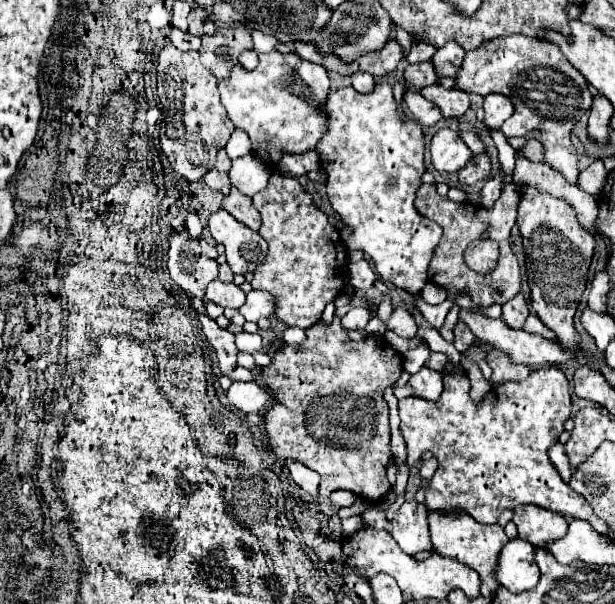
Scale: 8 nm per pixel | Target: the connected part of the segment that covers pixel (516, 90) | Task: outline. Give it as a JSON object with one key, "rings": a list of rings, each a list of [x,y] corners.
{"rings":[[[506,36],[490,40],[476,50],[466,52],[456,76],[456,90],[486,96],[490,92],[504,94],[514,104],[514,114],[502,124],[506,136],[526,136],[530,130],[540,130],[536,140],[544,146],[542,162],[560,172],[568,184],[578,186],[576,146],[570,140],[570,130],[578,118],[592,106],[592,94],[586,78],[562,56],[560,48],[526,36]]]}

